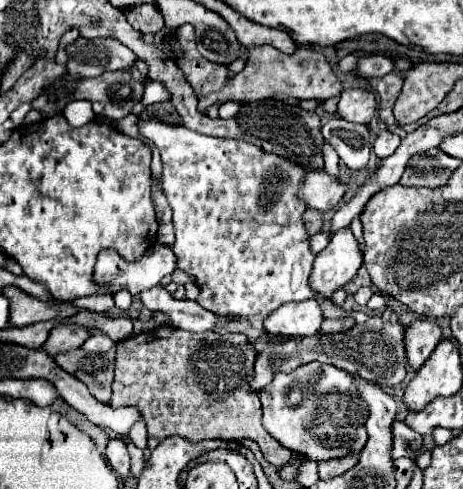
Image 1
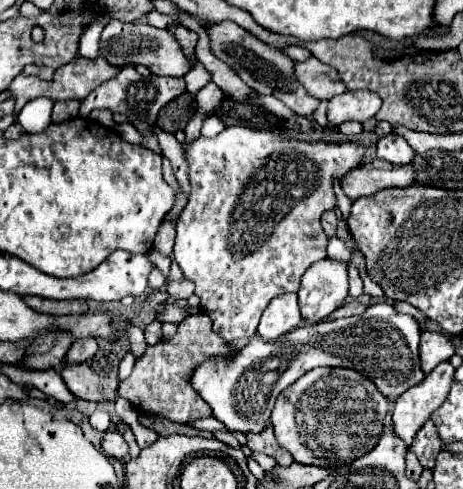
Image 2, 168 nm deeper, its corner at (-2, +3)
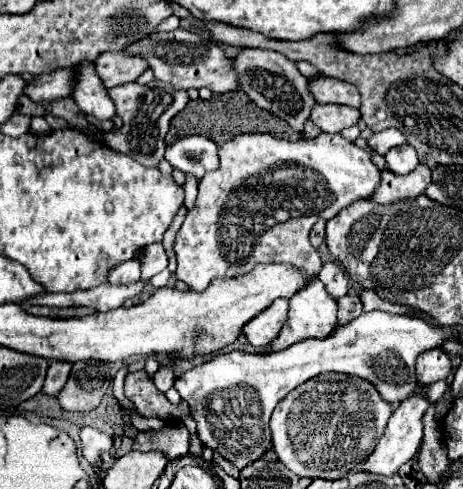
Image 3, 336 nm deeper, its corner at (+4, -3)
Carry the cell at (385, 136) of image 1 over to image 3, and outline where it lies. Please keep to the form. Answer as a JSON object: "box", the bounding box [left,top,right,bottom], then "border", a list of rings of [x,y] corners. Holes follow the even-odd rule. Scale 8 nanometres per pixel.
{"box":[385,144,419,174],"border":[[[409,144],[391,148],[391,150],[385,154],[385,160],[387,160],[389,170],[393,170],[395,174],[409,174],[409,172],[411,172],[413,168],[417,168],[417,164],[419,164],[417,152],[415,152]]]}

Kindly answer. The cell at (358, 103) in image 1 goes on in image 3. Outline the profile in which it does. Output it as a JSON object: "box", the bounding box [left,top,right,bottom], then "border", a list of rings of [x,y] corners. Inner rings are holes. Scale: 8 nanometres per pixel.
{"box":[311,104,361,132],"border":[[[315,104],[311,110],[311,120],[323,132],[341,132],[343,128],[357,124],[361,120],[361,112],[357,108],[341,104]]]}

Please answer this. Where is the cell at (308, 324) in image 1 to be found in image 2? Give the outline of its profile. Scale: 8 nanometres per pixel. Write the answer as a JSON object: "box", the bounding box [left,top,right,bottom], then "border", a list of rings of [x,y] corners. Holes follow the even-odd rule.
{"box":[257,294,303,340],"border":[[[281,294],[281,296],[275,296],[265,308],[257,334],[263,340],[277,340],[279,336],[297,328],[301,322],[303,318],[299,312],[297,294]]]}

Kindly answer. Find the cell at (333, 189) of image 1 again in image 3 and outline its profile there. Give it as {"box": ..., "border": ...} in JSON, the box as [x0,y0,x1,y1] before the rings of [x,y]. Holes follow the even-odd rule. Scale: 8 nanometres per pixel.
{"box":[371,164,431,204],"border":[[[419,164],[413,172],[405,176],[399,176],[391,170],[381,170],[381,182],[375,188],[371,200],[379,204],[389,204],[403,198],[419,196],[425,192],[429,180],[431,180],[431,170],[425,164]]]}

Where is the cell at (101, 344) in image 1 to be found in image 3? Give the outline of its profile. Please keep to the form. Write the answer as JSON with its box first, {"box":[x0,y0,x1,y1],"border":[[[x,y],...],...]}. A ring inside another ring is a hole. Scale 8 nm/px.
{"box":[43,360,73,396],"border":[[[53,360],[53,362],[49,364],[49,372],[47,372],[47,378],[45,378],[43,392],[45,392],[45,394],[51,394],[51,396],[57,396],[57,394],[61,392],[61,388],[65,386],[71,368],[73,368],[71,362]]]}

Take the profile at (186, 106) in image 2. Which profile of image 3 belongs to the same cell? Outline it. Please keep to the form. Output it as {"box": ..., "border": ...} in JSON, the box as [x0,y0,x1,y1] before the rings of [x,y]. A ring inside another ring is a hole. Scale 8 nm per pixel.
{"box":[167,90,301,146],"border":[[[241,90],[225,92],[225,94],[213,94],[211,100],[189,100],[189,104],[171,120],[169,132],[167,132],[167,144],[177,142],[183,136],[191,134],[205,134],[209,136],[217,146],[225,144],[225,140],[231,140],[237,134],[253,134],[253,132],[267,132],[283,140],[299,140],[301,134],[285,122],[279,116],[273,116],[271,112],[259,108],[253,104]]]}

